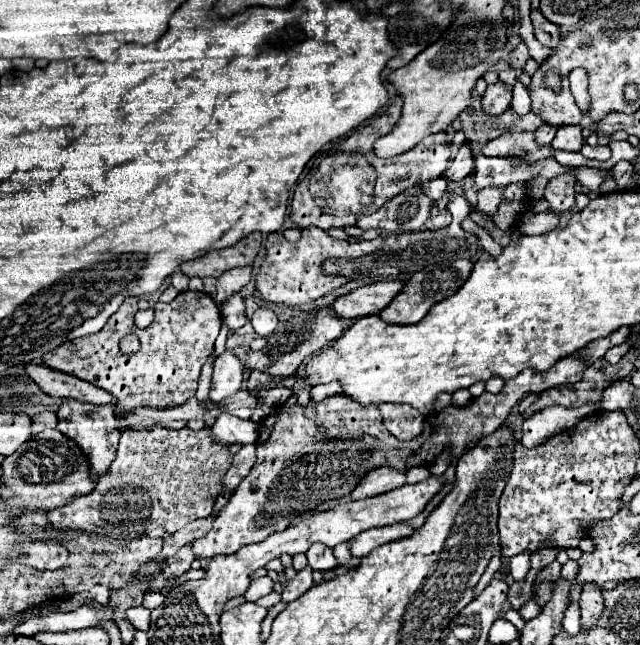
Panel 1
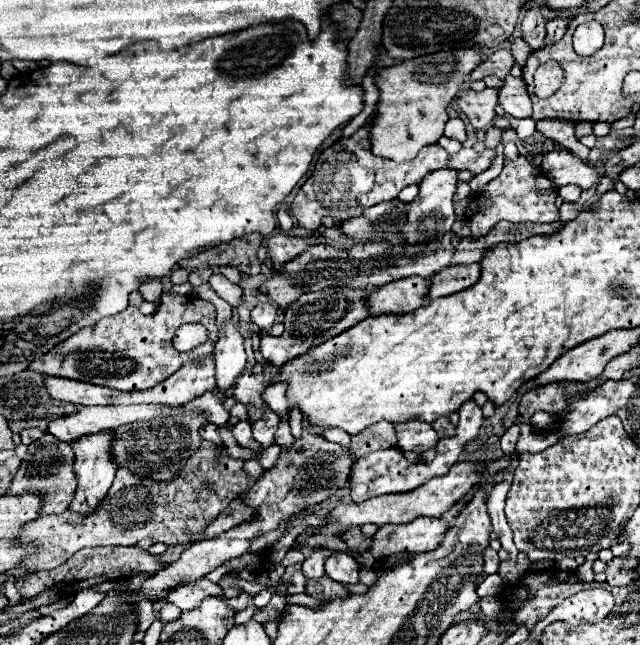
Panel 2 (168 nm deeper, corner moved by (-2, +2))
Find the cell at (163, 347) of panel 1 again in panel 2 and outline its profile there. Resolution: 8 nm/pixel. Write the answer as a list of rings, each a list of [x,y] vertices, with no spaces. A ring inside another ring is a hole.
[[[134,291],[130,295],[128,307],[120,315],[112,315],[108,319],[100,319],[100,323],[78,331],[76,335],[68,337],[64,343],[58,343],[52,351],[42,355],[40,359],[32,361],[28,369],[46,375],[46,377],[64,377],[86,381],[94,385],[106,385],[120,391],[132,389],[150,389],[160,381],[168,379],[176,373],[182,363],[212,355],[214,341],[218,337],[216,329],[216,307],[196,295],[178,295],[178,293],[162,293],[160,305],[152,315],[142,315],[138,311],[142,303],[142,295]],[[184,323],[202,323],[208,329],[208,341],[190,353],[178,353],[172,345],[172,337],[176,329]]]

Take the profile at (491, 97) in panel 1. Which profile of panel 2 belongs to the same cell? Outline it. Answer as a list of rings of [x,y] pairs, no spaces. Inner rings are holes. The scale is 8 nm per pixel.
[[[464,89],[460,91],[456,103],[474,129],[484,129],[496,117],[494,107],[498,103],[498,89],[484,89],[480,93]]]

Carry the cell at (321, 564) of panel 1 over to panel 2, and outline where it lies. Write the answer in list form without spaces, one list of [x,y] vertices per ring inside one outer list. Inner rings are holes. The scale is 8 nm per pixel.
[[[334,553],[332,557],[328,557],[326,561],[326,575],[338,583],[360,583],[358,579],[358,563],[346,555],[346,553]]]

